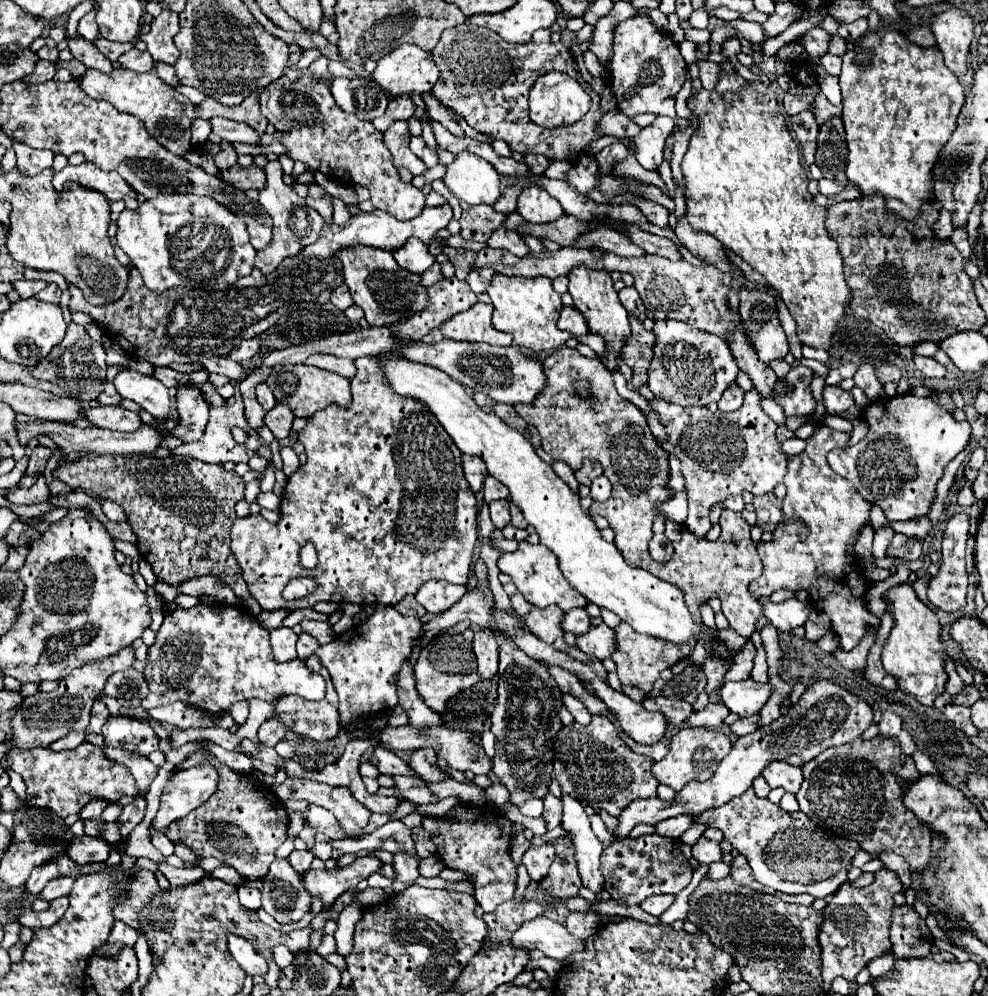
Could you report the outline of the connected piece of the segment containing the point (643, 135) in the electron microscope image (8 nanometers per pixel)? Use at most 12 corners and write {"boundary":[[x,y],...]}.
{"boundary":[[659,115],[637,137],[637,161],[657,169],[673,119]]}

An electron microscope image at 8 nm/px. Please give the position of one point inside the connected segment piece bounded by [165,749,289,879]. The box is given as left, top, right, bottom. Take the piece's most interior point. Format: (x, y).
(247, 841)

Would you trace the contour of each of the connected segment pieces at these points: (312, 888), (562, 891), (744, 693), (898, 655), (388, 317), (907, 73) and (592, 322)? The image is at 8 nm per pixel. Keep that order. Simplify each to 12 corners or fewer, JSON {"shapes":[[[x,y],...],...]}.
{"shapes":[[[359,857],[343,869],[311,869],[301,885],[329,913],[337,897],[355,889],[383,863]],[[555,845],[555,861],[541,881],[559,899],[577,895],[581,879],[573,849]],[[753,679],[729,681],[721,701],[731,713],[751,717],[771,695]],[[897,585],[883,667],[923,705],[945,691],[939,617]],[[337,251],[369,325],[391,327],[427,307],[421,277],[391,251]],[[893,27],[839,77],[847,179],[913,221],[965,103]],[[575,265],[569,295],[609,371],[627,339],[629,317],[609,271]]]}

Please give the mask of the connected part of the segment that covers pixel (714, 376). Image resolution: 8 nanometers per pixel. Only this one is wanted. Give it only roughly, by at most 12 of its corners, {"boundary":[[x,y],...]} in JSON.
{"boundary":[[655,321],[647,385],[681,407],[717,403],[739,367],[723,339]]}

